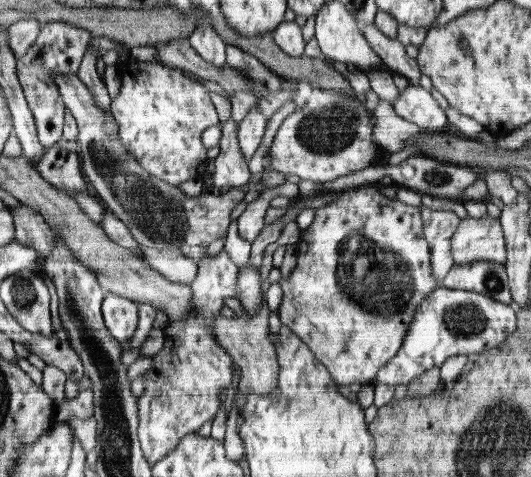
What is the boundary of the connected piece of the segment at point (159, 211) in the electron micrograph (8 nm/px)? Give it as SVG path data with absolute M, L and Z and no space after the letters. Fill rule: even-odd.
M55 73L55 82L59 87L59 92L61 93L63 104L67 109L70 110L70 113L75 117L77 128L78 128L78 146L80 147L77 154L79 155L79 160L81 161L81 170L83 176L85 177L85 181L90 185L90 189L94 192L95 196L102 202L102 204L118 218L124 225L130 230L132 237L139 243L139 245L145 245L146 247L152 247L154 249L166 249L169 247L182 247L182 245L202 245L202 243L211 244L216 240L224 240L227 238L227 229L231 224L232 218L230 217L230 212L236 206L238 206L244 199L246 193L249 191L250 187L253 184L251 179L246 185L241 187L233 187L232 189L227 189L219 192L207 192L202 193L200 196L192 197L184 195L180 191L180 188L176 186L170 185L166 183L166 181L162 181L162 179L153 176L151 173L148 173L146 168L143 168L140 165L140 162L122 145L122 141L120 141L119 137L119 125L116 123L114 116L112 115L111 110L103 110L94 99L94 96L91 94L91 91L78 79L77 74L69 73L68 75L61 75L61 73Z

